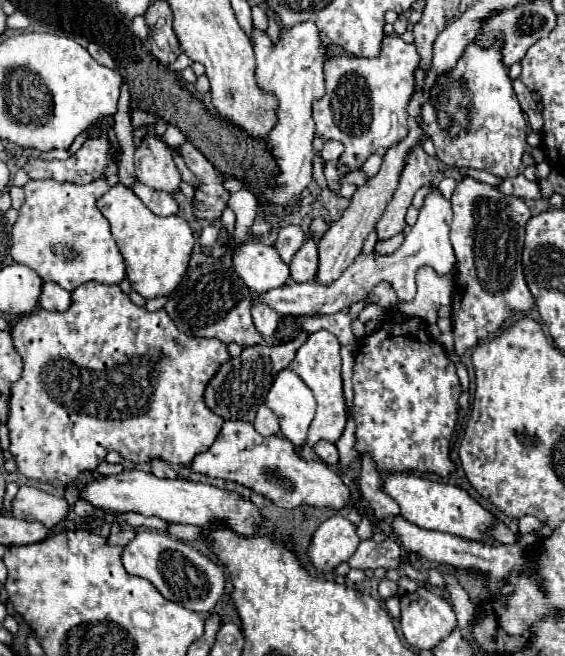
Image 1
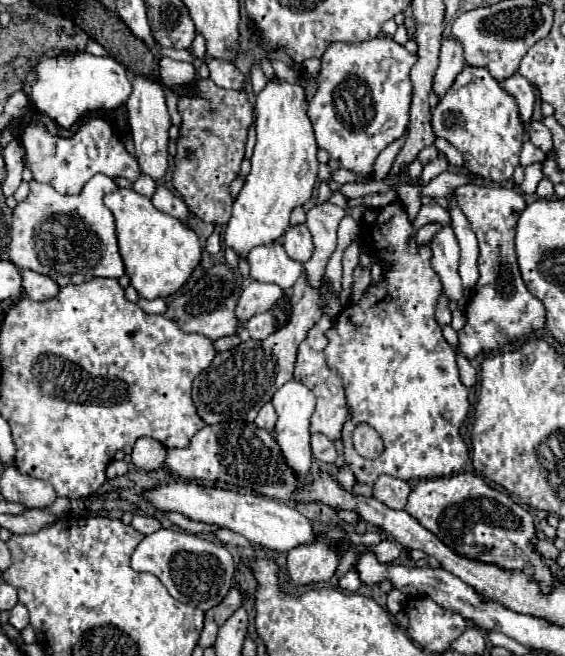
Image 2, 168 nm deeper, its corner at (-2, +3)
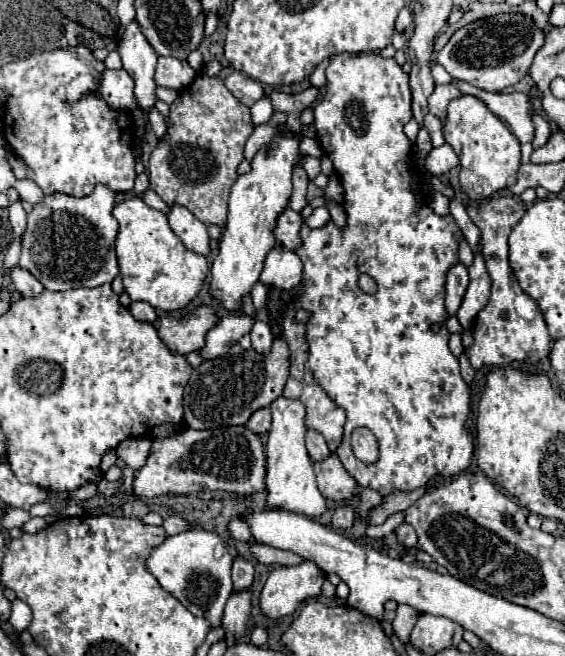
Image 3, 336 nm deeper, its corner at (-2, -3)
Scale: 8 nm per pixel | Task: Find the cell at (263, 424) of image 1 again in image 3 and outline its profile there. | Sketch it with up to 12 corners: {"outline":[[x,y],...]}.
{"outline":[[268,408],[254,412],[246,422],[256,434],[266,434],[272,426]]}

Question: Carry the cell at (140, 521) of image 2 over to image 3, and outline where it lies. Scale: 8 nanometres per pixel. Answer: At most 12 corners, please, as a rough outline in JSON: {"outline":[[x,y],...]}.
{"outline":[[168,516],[162,526],[166,534],[178,534],[188,528],[180,516]]}

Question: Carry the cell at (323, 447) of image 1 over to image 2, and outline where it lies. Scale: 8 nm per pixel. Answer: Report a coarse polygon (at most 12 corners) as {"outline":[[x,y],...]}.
{"outline":[[312,434],[312,454],[316,460],[334,464],[334,442],[322,434]]}

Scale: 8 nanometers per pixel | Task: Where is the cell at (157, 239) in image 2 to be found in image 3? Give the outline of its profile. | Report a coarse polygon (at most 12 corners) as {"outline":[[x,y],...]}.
{"outline":[[140,196],[116,204],[116,256],[128,296],[184,308],[206,258]]}

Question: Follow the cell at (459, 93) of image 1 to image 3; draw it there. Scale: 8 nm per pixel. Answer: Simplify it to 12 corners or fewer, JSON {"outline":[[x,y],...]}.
{"outline":[[476,96],[454,98],[444,140],[472,200],[516,182],[520,142]]}

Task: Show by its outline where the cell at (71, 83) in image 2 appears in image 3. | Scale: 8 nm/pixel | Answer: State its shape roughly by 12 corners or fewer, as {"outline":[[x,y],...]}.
{"outline":[[104,70],[96,96],[112,110],[134,104],[134,80],[126,70]]}

